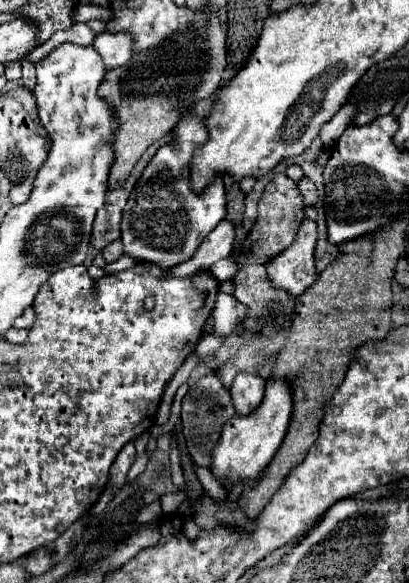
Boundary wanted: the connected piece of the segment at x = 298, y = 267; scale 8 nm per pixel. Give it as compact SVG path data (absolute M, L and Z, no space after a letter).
M305 218L297 230L293 244L265 262L269 280L275 288L281 288L293 296L303 294L317 278L313 264L313 248L317 242L317 226Z

